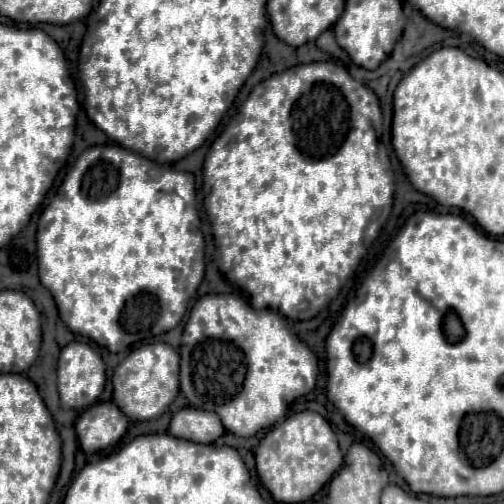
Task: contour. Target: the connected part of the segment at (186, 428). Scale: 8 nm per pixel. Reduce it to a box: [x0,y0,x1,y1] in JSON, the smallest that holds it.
[169,407,225,445]

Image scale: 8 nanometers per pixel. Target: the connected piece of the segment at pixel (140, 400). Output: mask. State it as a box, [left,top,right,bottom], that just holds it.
[113,343,179,421]

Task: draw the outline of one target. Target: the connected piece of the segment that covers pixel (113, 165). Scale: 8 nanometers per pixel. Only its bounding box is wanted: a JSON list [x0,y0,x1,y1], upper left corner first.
[37,145,204,353]

